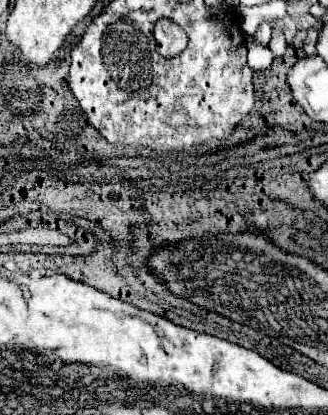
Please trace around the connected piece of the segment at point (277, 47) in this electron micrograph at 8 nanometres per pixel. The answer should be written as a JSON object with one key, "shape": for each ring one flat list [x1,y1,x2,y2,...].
{"shape":[[274,25,272,39,270,39,268,47,270,47,270,51,272,51,276,57,282,57,284,51,286,51,286,47,288,47,288,45,286,45,286,39,284,39,284,31,282,31,278,25]]}

